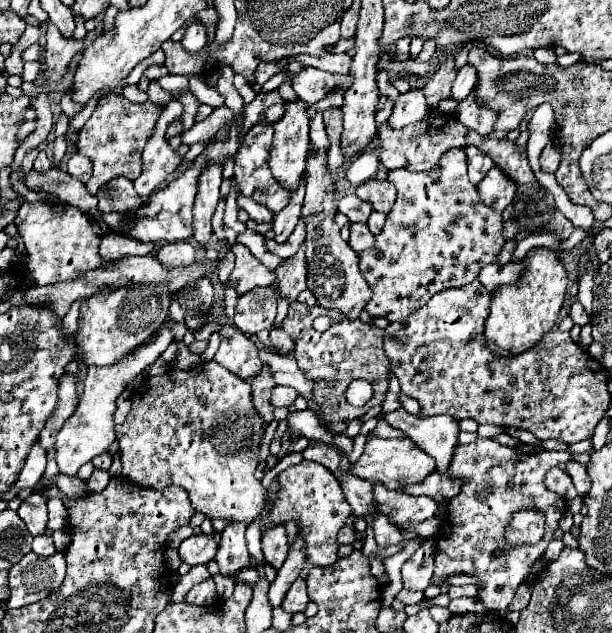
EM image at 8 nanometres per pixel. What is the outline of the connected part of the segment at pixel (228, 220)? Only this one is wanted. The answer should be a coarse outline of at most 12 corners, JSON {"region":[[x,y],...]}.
{"region":[[230,178],[230,194],[224,208],[224,224],[234,232],[244,232],[246,226],[236,220],[238,188]]}

